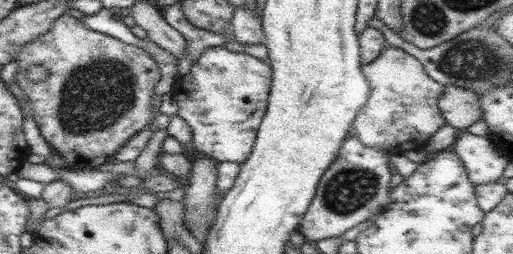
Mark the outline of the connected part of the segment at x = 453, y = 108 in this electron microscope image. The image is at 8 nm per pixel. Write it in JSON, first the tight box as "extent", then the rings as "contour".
{"extent":[438,85,483,131],"contour":[[[447,85],[439,97],[438,104],[446,123],[456,130],[463,131],[479,119],[483,119],[481,100],[471,89]]]}

